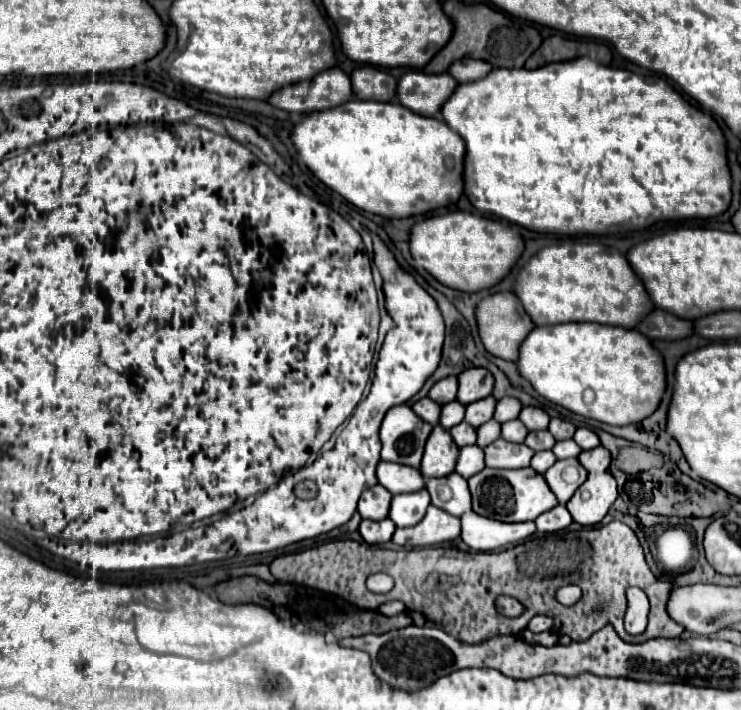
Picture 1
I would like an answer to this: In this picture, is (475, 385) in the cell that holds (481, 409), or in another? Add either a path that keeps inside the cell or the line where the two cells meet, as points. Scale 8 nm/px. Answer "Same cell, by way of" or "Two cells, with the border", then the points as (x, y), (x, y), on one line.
Two cells, with the border (466, 405), (471, 404), (472, 402), (476, 402), (476, 400), (481, 400), (482, 398), (487, 398), (488, 396), (492, 395)

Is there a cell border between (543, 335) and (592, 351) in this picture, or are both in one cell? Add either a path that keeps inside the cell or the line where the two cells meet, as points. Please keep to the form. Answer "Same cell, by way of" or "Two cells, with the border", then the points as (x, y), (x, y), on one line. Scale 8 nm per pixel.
Same cell, by way of (576, 348), (587, 344)

